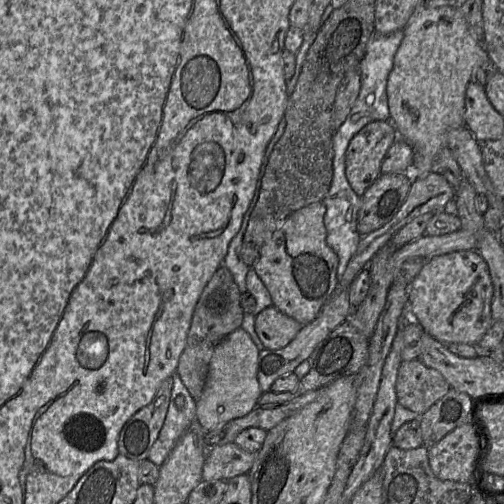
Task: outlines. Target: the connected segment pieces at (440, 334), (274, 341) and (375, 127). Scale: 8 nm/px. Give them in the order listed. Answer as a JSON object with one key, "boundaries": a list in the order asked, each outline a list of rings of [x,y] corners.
{"boundaries":[[[[476,250],[433,257],[414,277],[408,290],[408,313],[439,342],[475,345],[492,324],[493,285],[488,266]]],[[[274,305],[255,316],[255,331],[264,348],[269,350],[278,350],[288,345],[302,326]]],[[[381,120],[368,123],[351,139],[345,154],[345,176],[358,196],[381,174],[383,158],[397,139],[392,122]]]]}

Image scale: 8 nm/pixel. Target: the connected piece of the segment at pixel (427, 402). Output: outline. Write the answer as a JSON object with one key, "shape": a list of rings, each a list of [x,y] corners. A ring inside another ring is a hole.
{"shape":[[[413,359],[400,363],[395,388],[397,403],[421,416],[449,391],[450,385],[440,372]]]}

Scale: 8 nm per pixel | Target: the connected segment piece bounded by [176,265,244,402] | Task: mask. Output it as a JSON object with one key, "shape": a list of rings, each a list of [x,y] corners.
{"shape":[[[221,265],[203,289],[195,306],[186,346],[182,352],[176,369],[178,374],[197,402],[202,395],[209,365],[217,345],[230,333],[240,328],[244,312],[241,305],[241,292],[233,275],[225,265]]]}

